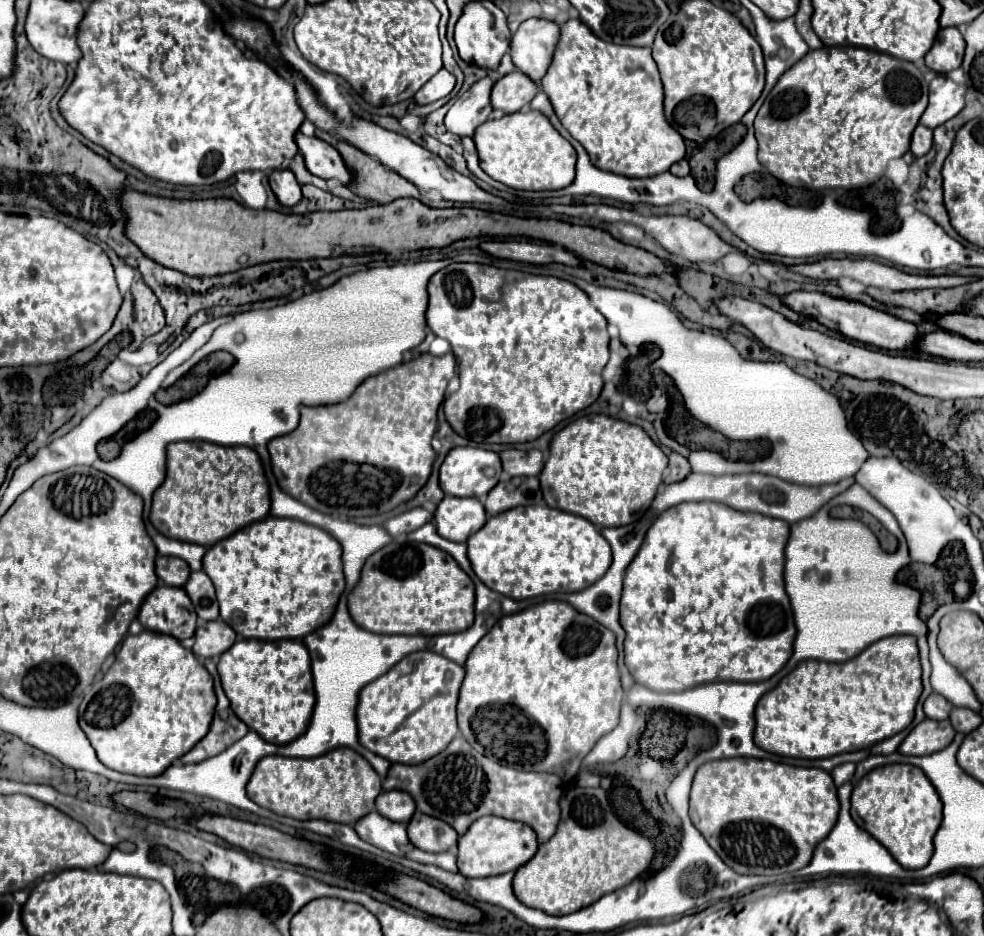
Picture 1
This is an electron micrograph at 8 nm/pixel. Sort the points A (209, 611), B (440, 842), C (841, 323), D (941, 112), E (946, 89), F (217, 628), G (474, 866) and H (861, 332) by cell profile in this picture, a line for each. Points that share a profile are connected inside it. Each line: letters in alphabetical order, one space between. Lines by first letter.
A
B
C H
D E
F
G

